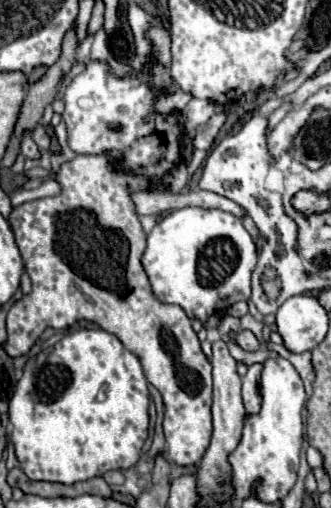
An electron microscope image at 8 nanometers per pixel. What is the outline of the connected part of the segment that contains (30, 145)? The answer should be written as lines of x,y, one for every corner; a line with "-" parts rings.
26,130
24,134
22,134
22,146
20,146
20,150
22,150
22,154
26,156
26,158
38,158
40,154
38,154
38,146
36,146
36,142
32,140
32,132
30,130

